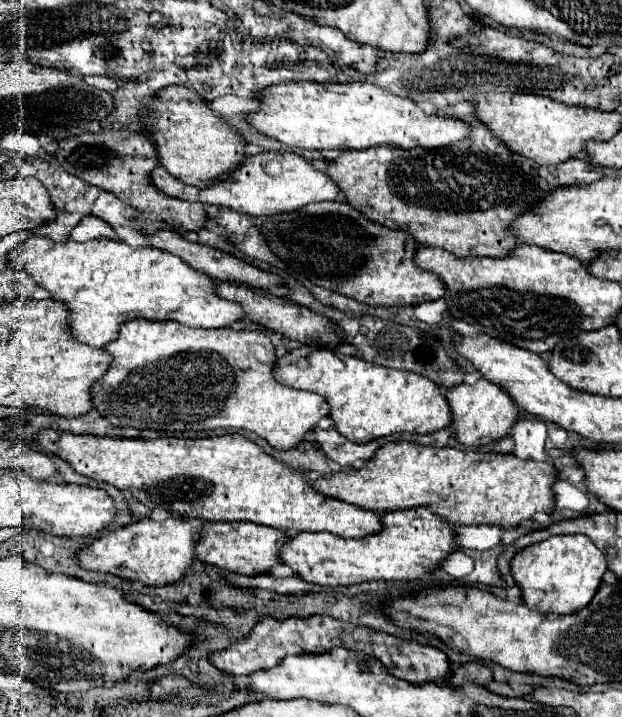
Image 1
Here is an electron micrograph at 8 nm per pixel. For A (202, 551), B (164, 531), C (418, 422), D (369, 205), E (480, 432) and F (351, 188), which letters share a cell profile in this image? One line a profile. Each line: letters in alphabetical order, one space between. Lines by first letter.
A
B
C
D F
E

